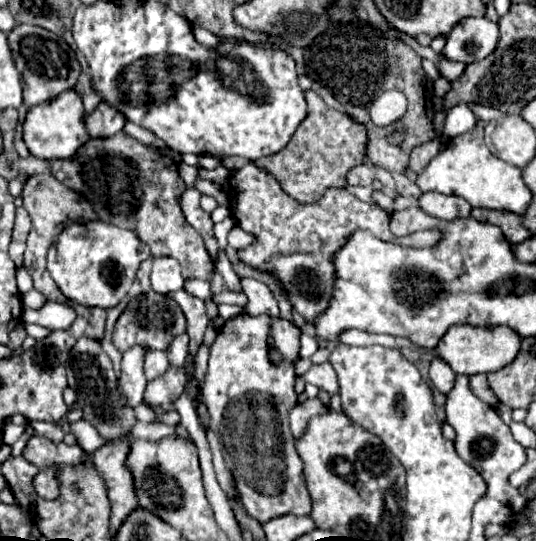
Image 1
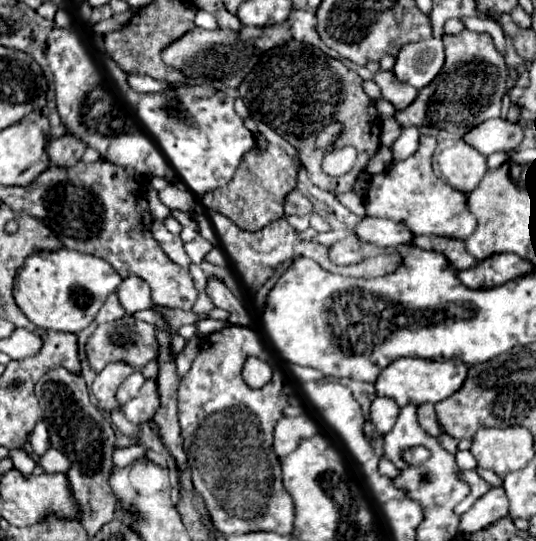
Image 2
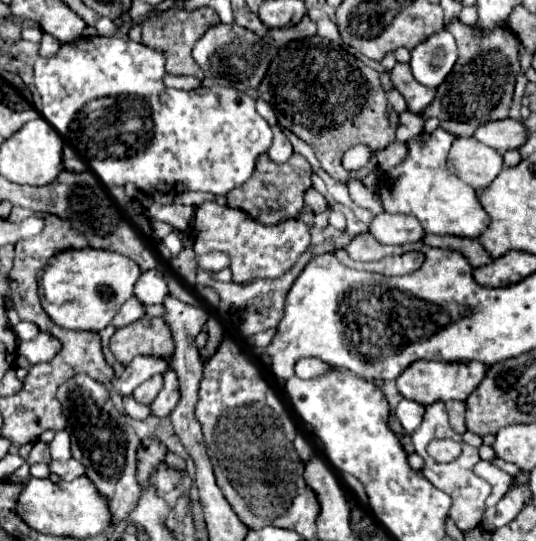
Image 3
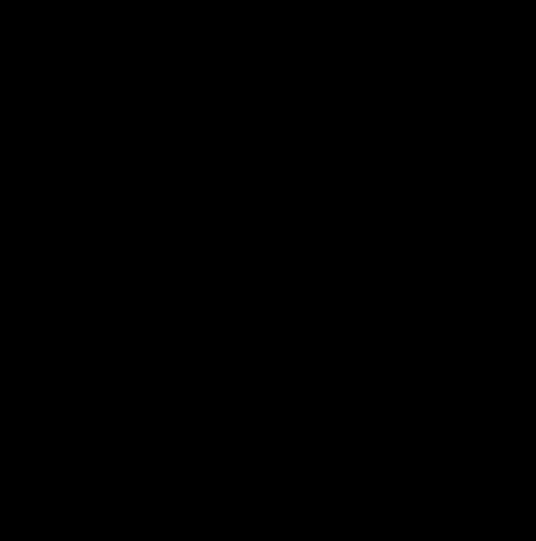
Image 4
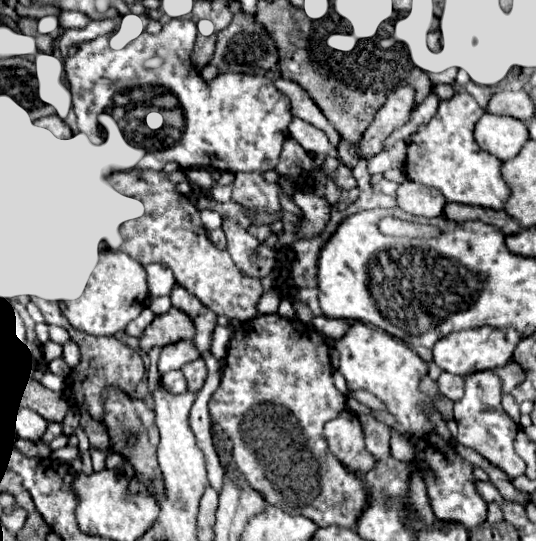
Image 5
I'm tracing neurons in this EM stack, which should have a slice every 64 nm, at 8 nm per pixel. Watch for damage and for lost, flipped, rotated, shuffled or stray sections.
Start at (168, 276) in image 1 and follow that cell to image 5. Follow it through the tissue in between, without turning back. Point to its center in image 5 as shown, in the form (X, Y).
(161, 282)

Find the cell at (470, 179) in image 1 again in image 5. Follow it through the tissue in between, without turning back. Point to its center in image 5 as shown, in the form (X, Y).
(442, 154)

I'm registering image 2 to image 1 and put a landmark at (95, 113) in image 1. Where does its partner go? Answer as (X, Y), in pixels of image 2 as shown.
(62, 137)

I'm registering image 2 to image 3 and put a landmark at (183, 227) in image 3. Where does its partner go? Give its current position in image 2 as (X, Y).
(185, 212)

